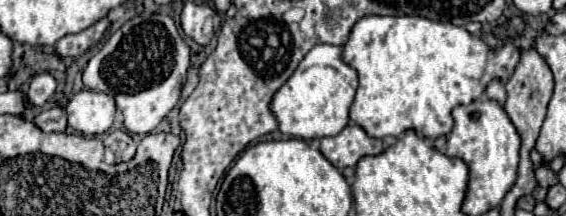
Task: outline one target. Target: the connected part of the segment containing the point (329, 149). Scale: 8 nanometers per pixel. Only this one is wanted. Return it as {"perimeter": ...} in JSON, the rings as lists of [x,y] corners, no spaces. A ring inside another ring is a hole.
{"perimeter":[[[351,123],[339,135],[323,137],[319,141],[319,149],[337,169],[345,169],[355,167],[365,155],[383,153],[383,143],[381,139],[369,137],[363,127]]]}

